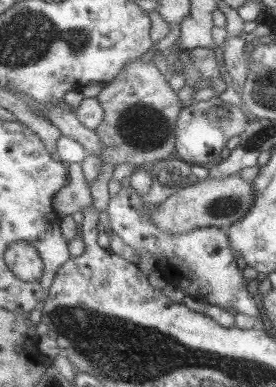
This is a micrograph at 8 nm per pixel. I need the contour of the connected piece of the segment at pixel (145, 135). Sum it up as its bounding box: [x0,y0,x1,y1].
[92,58,184,213]

